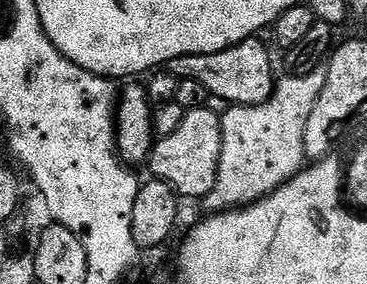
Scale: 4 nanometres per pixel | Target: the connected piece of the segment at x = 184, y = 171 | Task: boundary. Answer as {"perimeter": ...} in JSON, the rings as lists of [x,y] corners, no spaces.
{"perimeter":[[[207,107],[204,109],[187,109],[183,115],[183,119],[180,122],[180,127],[177,127],[176,131],[172,135],[167,137],[158,137],[155,140],[153,149],[150,150],[150,156],[148,158],[148,166],[155,178],[164,183],[168,183],[172,188],[174,188],[175,193],[178,194],[179,198],[186,199],[186,197],[198,197],[198,199],[204,199],[212,191],[212,187],[216,187],[216,175],[220,171],[220,147],[222,146],[222,118],[216,112],[215,114],[212,111],[213,108]]]}

